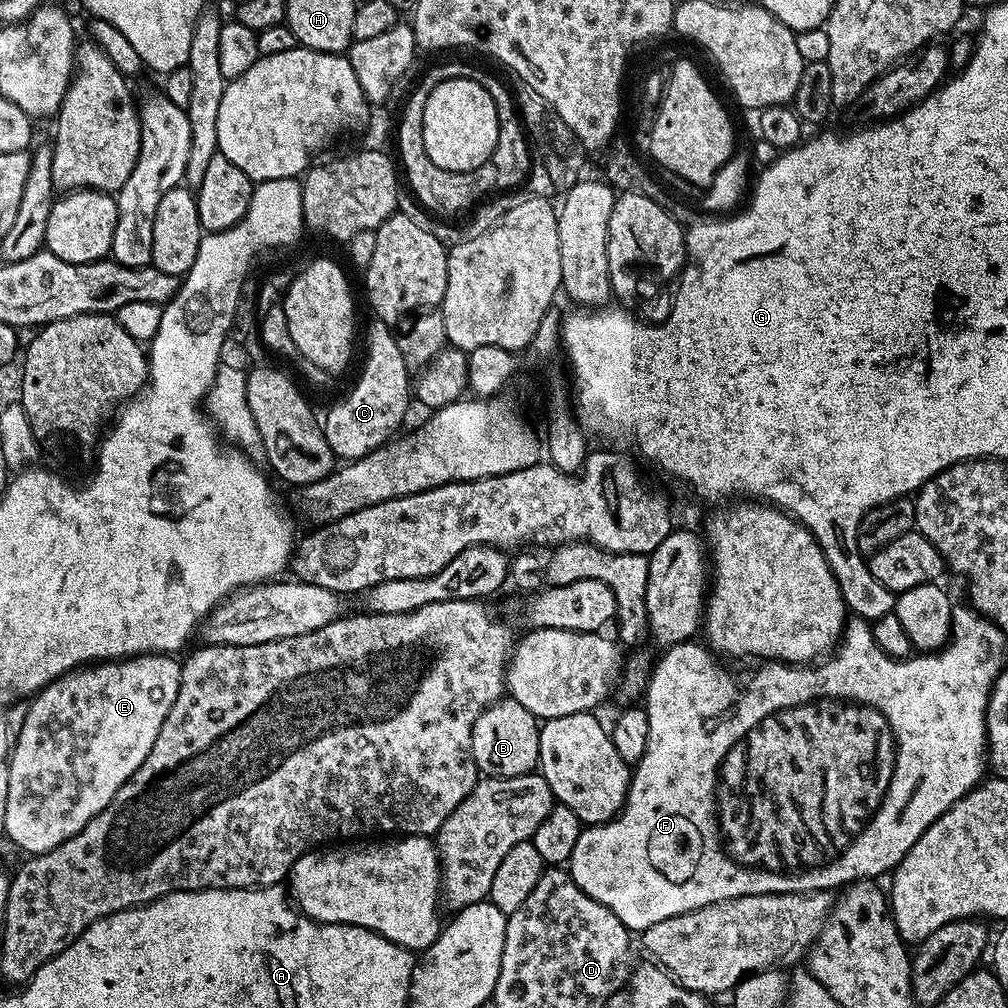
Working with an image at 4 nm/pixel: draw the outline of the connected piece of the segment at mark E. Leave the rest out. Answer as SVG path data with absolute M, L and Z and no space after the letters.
M172 654L129 656L122 660L81 666L59 676L37 692L27 705L21 733L9 758L10 786L6 790L6 822L2 832L24 854L49 852L84 829L146 762L174 698L178 698L181 661Z

